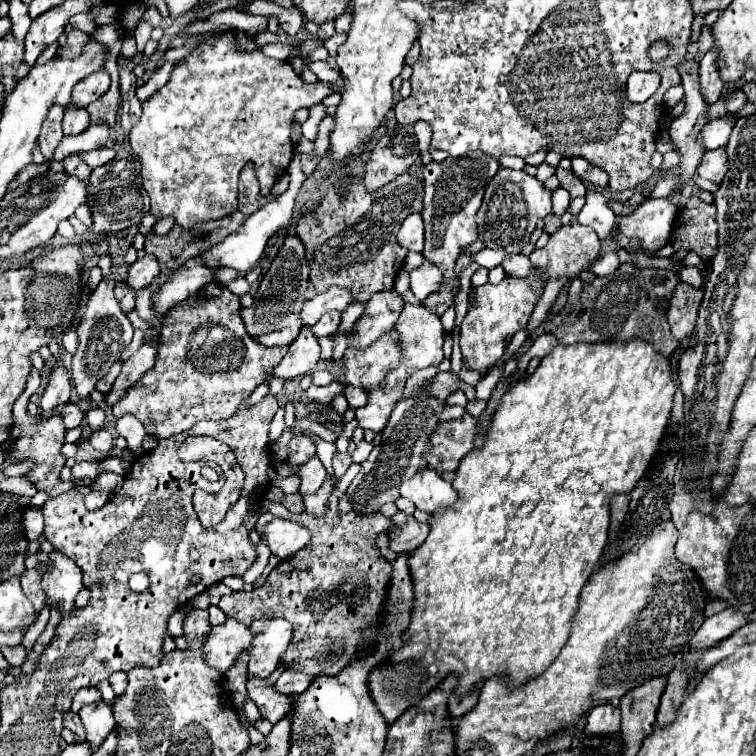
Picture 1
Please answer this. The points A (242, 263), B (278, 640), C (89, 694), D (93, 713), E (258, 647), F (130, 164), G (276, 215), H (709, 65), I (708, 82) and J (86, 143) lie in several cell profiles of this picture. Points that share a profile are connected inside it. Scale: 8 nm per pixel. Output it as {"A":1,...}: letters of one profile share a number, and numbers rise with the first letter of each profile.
{"A":1,"B":2,"C":3,"D":4,"E":2,"F":5,"G":1,"H":6,"I":6,"J":7}

